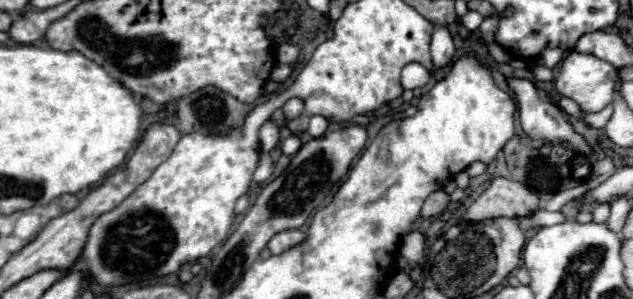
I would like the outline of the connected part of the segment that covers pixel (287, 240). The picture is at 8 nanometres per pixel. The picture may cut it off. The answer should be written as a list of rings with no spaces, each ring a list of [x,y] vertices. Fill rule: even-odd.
[[[298,229],[280,231],[280,233],[276,233],[276,235],[268,241],[268,249],[270,249],[272,255],[278,255],[278,253],[290,249],[292,245],[298,245],[300,241],[304,241],[304,237],[306,237],[306,235],[304,235],[302,231],[298,231]]]

